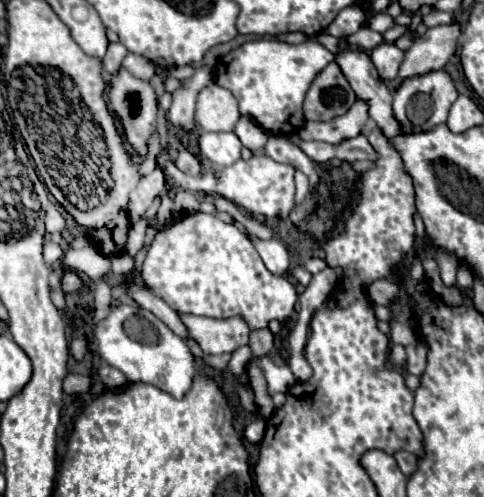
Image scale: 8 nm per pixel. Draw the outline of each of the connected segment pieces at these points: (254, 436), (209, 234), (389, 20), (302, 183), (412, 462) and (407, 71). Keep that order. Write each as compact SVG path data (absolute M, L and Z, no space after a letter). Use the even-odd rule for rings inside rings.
M262 420L248 424L244 430L244 438L248 438L248 442L258 442L258 440L262 440L262 436L264 436L264 422Z
M204 212L182 214L176 218L170 230L156 234L142 264L142 280L176 312L210 318L230 318L242 314L250 328L264 328L270 320L288 322L294 316L294 304L298 300L288 278L268 272L252 242L234 224L224 224L222 220Z
M386 12L374 14L372 20L370 20L370 24L368 24L368 28L376 30L376 32L386 32L386 30L390 30L392 26L396 26L396 20L394 20L390 14L386 14Z
M296 172L296 204L300 204L300 200L304 200L304 196L308 194L308 176L304 172Z
M396 452L394 454L400 470L406 474L406 476L412 476L412 472L416 472L416 456L410 454L410 452Z
M458 24L428 28L404 54L398 76L392 80L386 80L388 88L396 90L406 78L416 78L434 70L442 70L448 58L456 52L458 36L460 36Z

